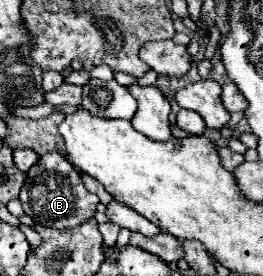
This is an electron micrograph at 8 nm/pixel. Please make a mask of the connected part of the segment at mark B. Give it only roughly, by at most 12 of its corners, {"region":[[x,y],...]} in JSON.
{"region":[[56,151],[40,155],[20,191],[36,223],[68,229],[100,199]]}

